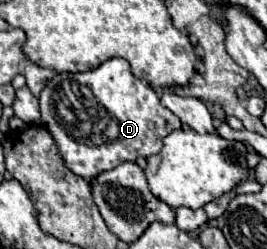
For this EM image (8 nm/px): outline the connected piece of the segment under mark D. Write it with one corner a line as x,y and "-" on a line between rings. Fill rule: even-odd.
110,58
88,72
54,74
54,78
40,92
40,114
42,124
56,140
56,148
64,166
86,180
98,176
100,172
112,170
126,160
134,162
140,156
148,158
160,152
162,138
180,128
180,120
176,120
176,116
172,116
172,112
160,104
156,92
146,80
140,80
130,72
130,64
124,58

